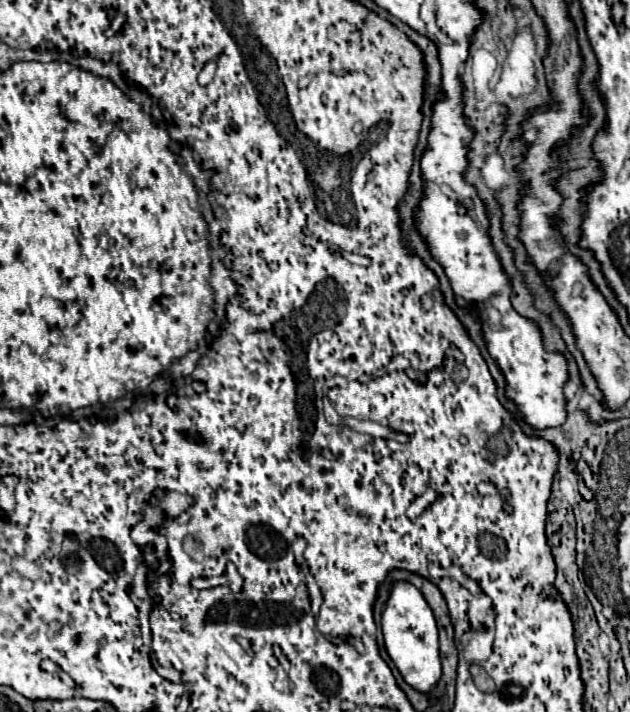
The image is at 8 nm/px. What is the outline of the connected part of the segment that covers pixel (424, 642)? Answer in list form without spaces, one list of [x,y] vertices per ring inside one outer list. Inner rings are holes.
[[[396,582],[392,586],[390,598],[382,612],[382,634],[386,642],[386,652],[400,670],[402,678],[422,694],[430,694],[442,676],[442,662],[440,662],[440,648],[438,648],[438,628],[432,614],[432,608],[426,604],[422,592],[408,584]]]

